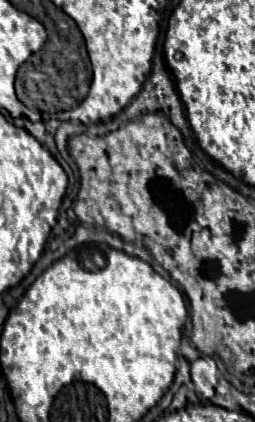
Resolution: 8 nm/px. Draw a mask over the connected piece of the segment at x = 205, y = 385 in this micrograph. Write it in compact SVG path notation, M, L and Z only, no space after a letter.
M211 357L198 358L190 364L190 375L199 398L210 400L218 385L218 368Z

